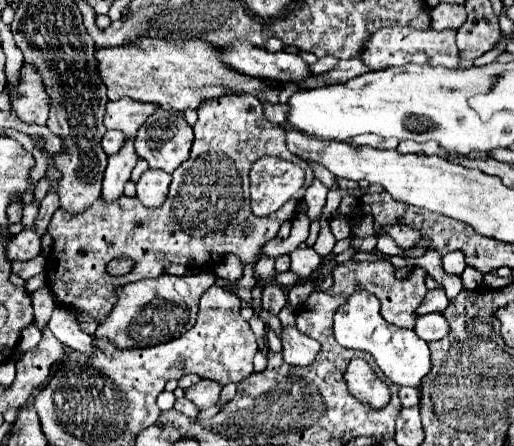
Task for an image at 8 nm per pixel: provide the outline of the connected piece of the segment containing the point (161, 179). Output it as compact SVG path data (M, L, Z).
M148 168L136 182L136 196L140 198L140 202L144 202L144 206L160 206L160 202L164 202L164 196L168 194L170 180L172 176L168 172Z

